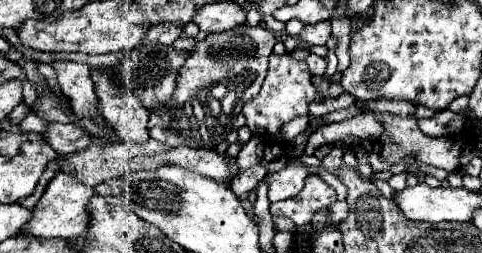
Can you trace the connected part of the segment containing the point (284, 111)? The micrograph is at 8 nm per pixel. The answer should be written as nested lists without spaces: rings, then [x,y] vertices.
[[[289,52],[285,54],[271,54],[269,56],[269,72],[267,78],[261,86],[261,92],[243,104],[243,116],[245,116],[245,124],[249,126],[251,134],[261,136],[261,138],[277,138],[283,124],[297,118],[297,116],[305,116],[309,118],[309,104],[313,100],[319,100],[321,94],[317,90],[317,86],[311,82],[311,72],[305,64],[305,60],[295,60]]]

